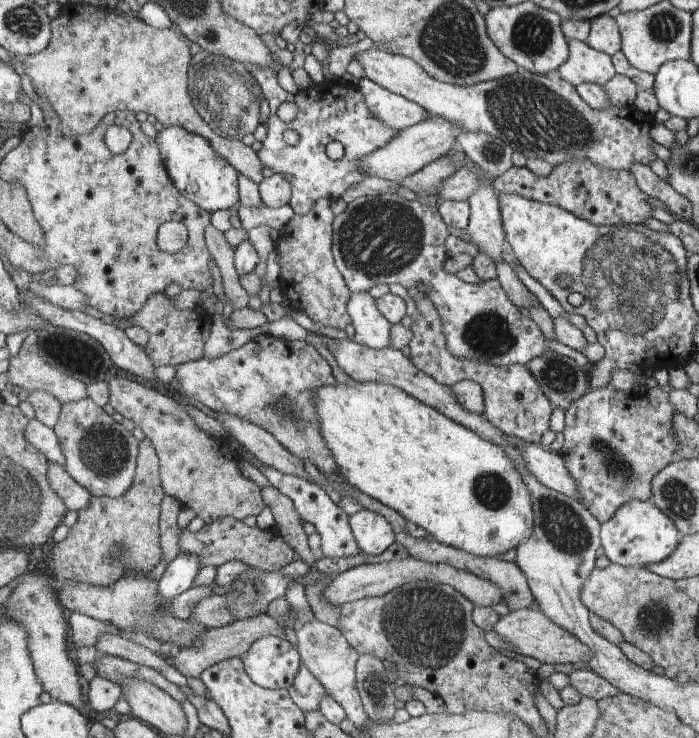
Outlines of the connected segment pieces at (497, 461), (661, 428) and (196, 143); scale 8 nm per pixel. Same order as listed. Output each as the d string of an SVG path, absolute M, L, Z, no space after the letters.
M349 379L347 383L337 381L333 385L324 385L316 392L312 392L309 405L318 408L318 420L320 422L320 432L323 441L330 448L331 453L335 456L338 464L337 475L344 477L344 482L356 487L360 492L375 498L386 506L393 508L400 513L407 521L414 522L418 526L422 526L432 536L435 536L438 542L455 546L457 549L469 552L474 556L481 557L497 557L510 548L516 548L518 545L526 542L535 530L534 523L534 506L528 490L527 483L520 470L515 466L514 460L503 450L502 447L488 442L486 439L480 438L473 430L460 423L454 422L447 415L443 415L435 407L431 407L427 403L423 403L420 399L414 398L407 391L400 387L370 381L357 381Z
M608 385L604 388L590 389L586 394L583 394L576 402L572 404L565 410L565 427L560 434L556 434L556 439L551 443L549 448L552 451L558 452L562 458L566 458L566 454L572 452L572 448L576 446L576 450L580 450L580 456L582 456L582 466L584 468L590 468L589 470L568 470L568 472L574 477L577 482L577 493L579 494L578 500L582 501L584 506L595 516L601 524L606 522L615 512L624 505L625 502L639 500L645 501L651 496L651 482L655 477L656 473L659 473L668 463L676 460L675 448L677 447L676 438L673 435L672 423L673 414L676 413L674 406L669 402L669 397L667 396L668 390L663 388L647 388L645 386L638 386L632 392L622 392L619 389L615 389L612 385Z
M171 126L157 134L156 142L159 143L171 181L191 203L209 213L239 206L238 172L227 159L216 154L207 139L187 131L184 127Z

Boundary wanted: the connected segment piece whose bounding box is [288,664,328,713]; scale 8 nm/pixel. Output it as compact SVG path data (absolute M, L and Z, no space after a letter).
M304 664L300 665L294 682L288 690L291 697L299 705L300 710L304 710L305 713L319 710L323 698L328 695L323 683L320 683L319 679Z

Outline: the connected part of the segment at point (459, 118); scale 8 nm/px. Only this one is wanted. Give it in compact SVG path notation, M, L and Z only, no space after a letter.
M376 47L360 51L353 59L356 59L362 66L366 79L394 94L420 103L420 106L423 106L430 116L440 115L442 118L455 122L463 128L463 132L480 131L492 136L496 135L510 143L515 151L521 152L528 159L542 158L555 167L560 163L586 157L589 161L594 161L595 165L606 169L628 171L634 163L649 165L656 158L652 151L654 141L649 135L649 130L655 122L654 116L640 112L634 105L617 107L611 104L608 109L593 109L579 97L576 87L564 79L551 80L547 75L519 68L512 76L470 86L460 86L435 79L413 58L388 53Z

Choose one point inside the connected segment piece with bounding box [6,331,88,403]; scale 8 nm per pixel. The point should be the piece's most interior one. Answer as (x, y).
(27, 370)

